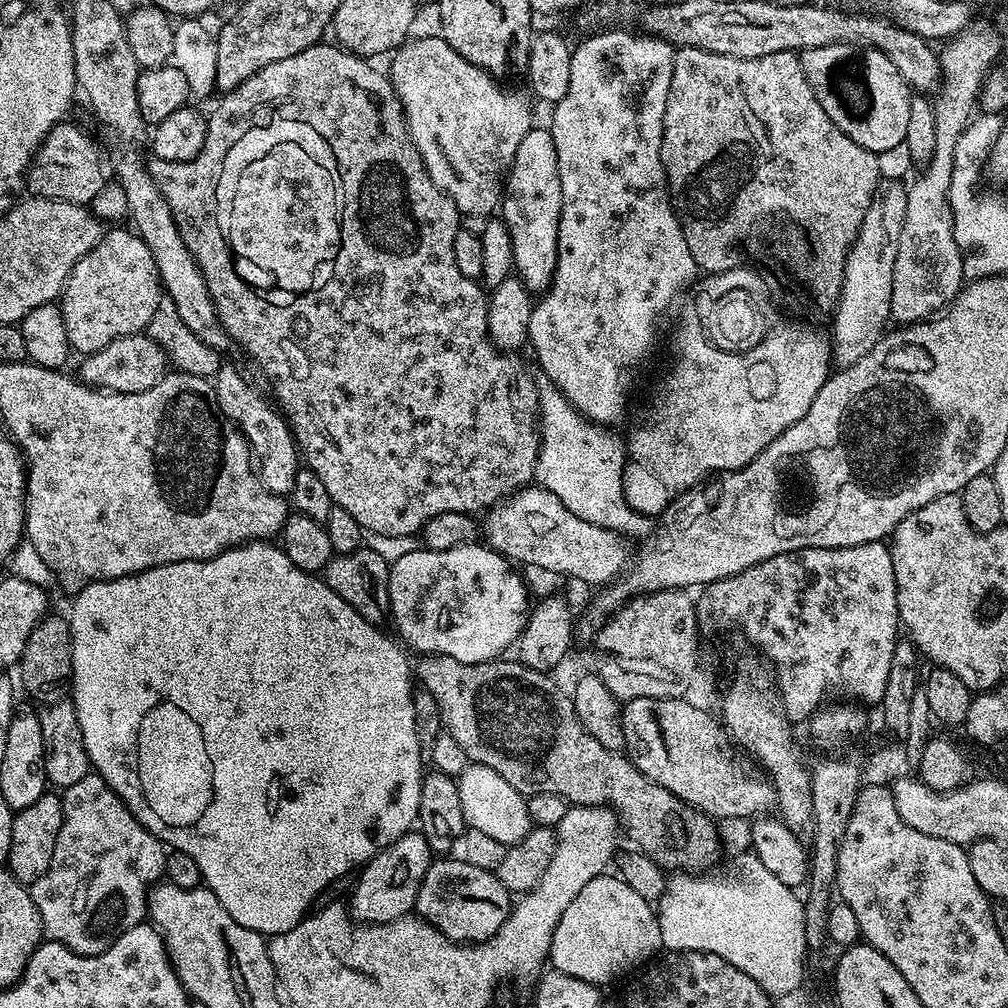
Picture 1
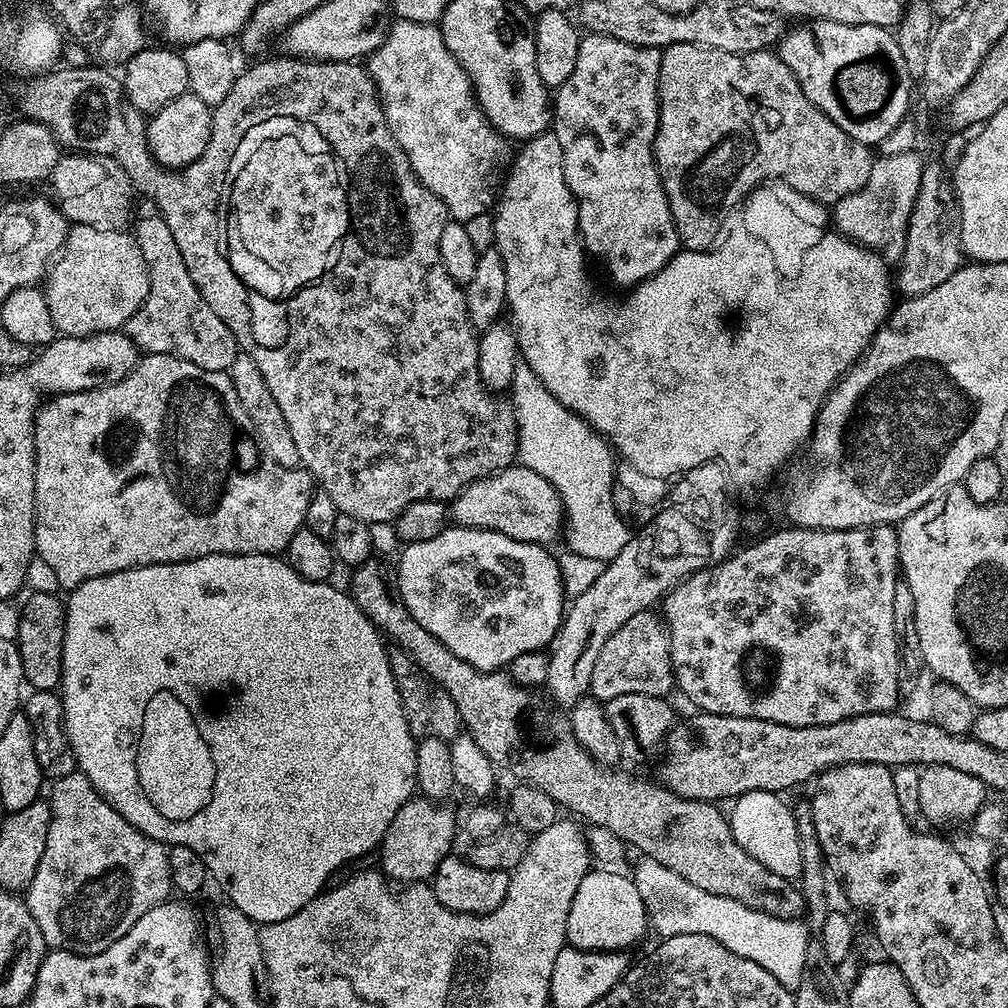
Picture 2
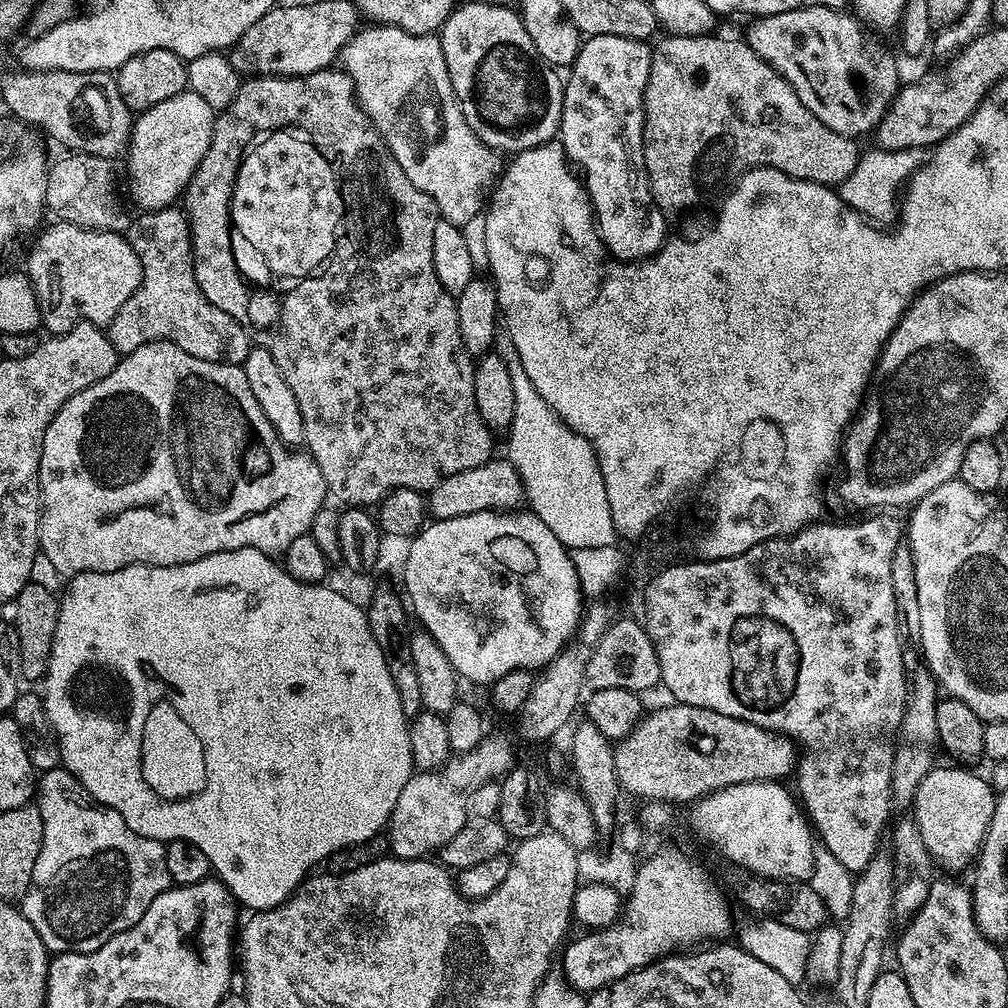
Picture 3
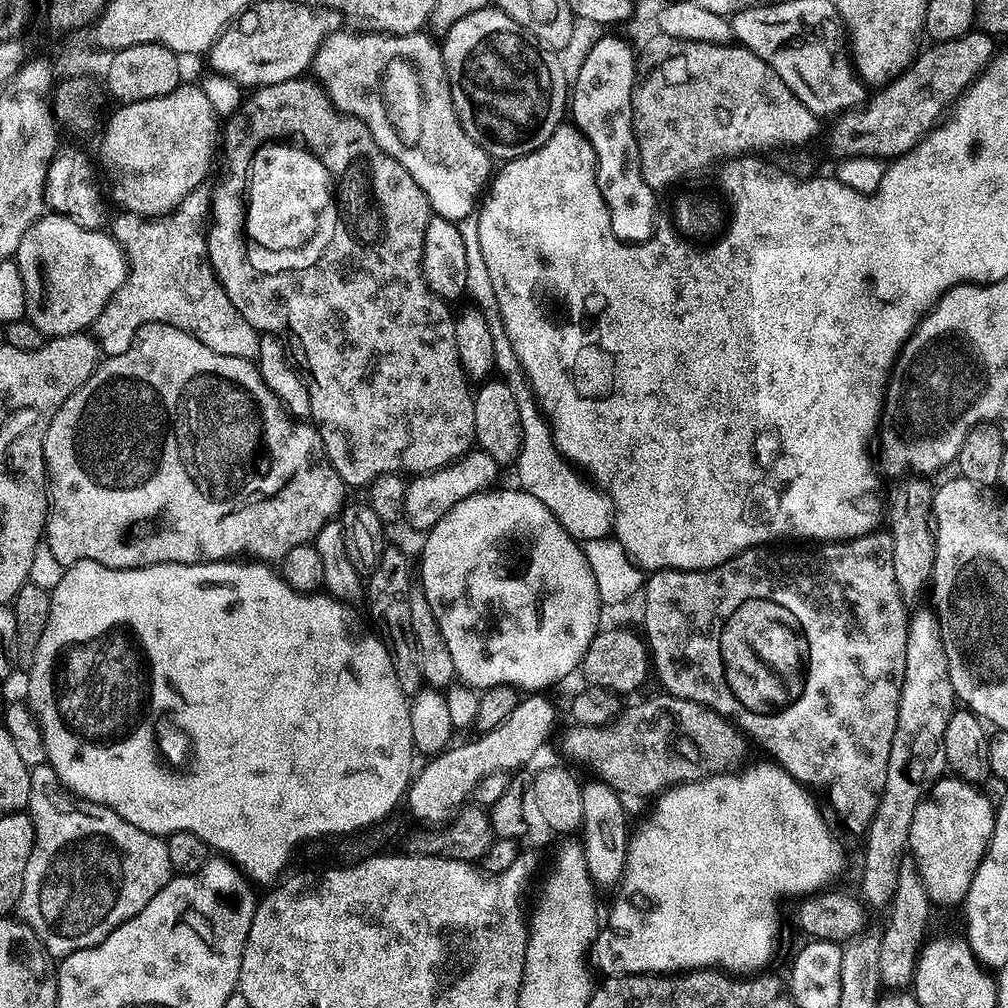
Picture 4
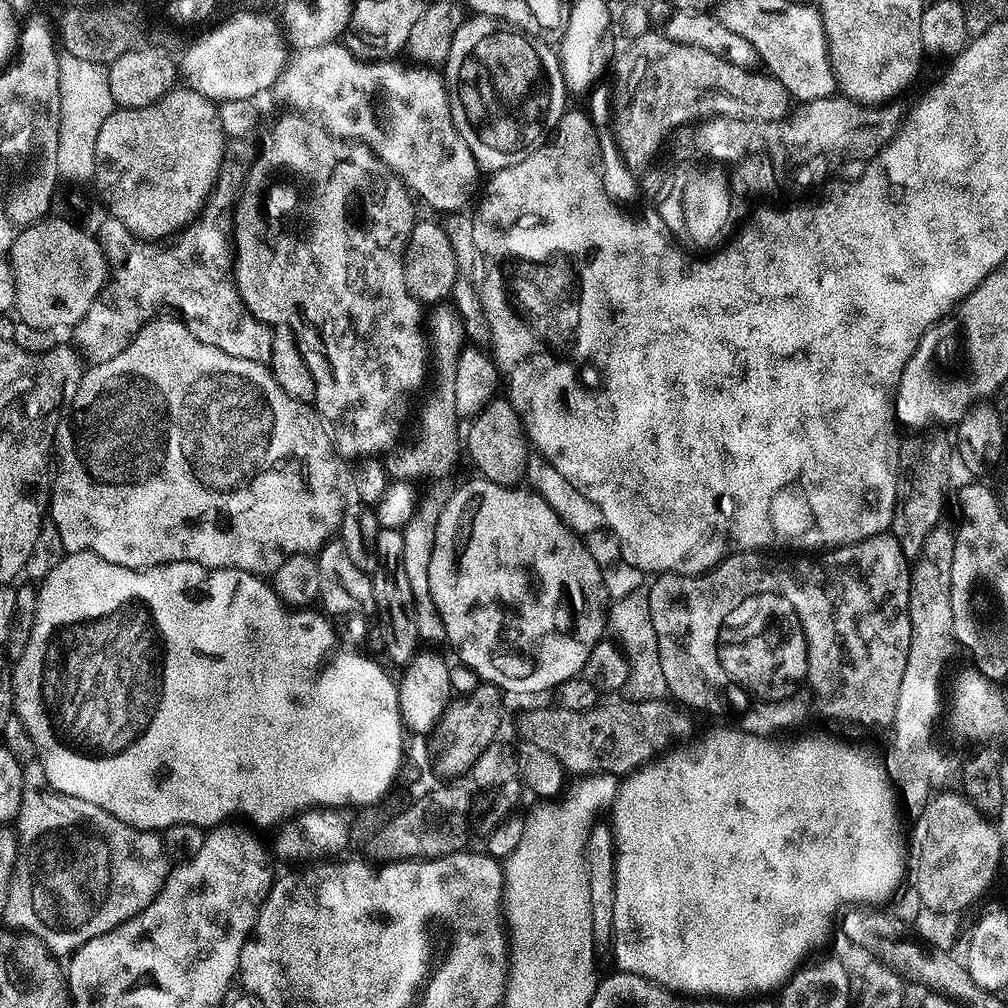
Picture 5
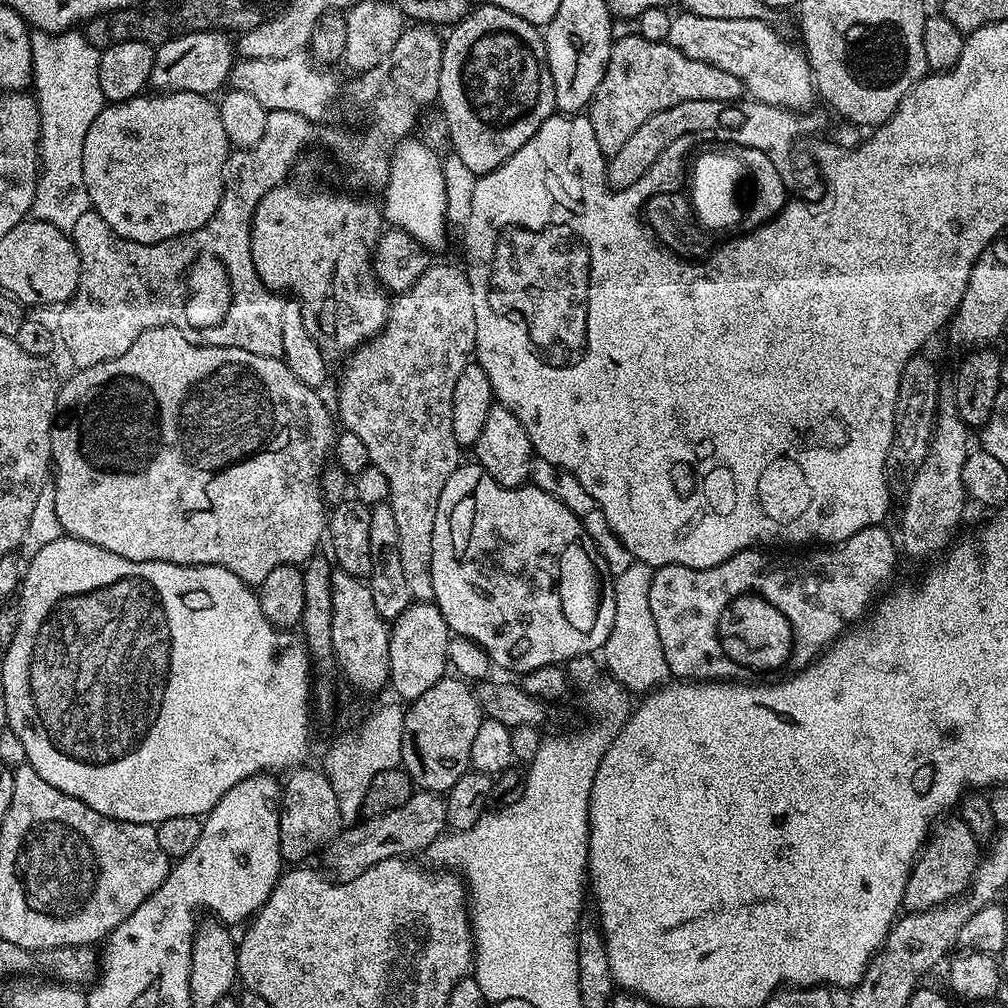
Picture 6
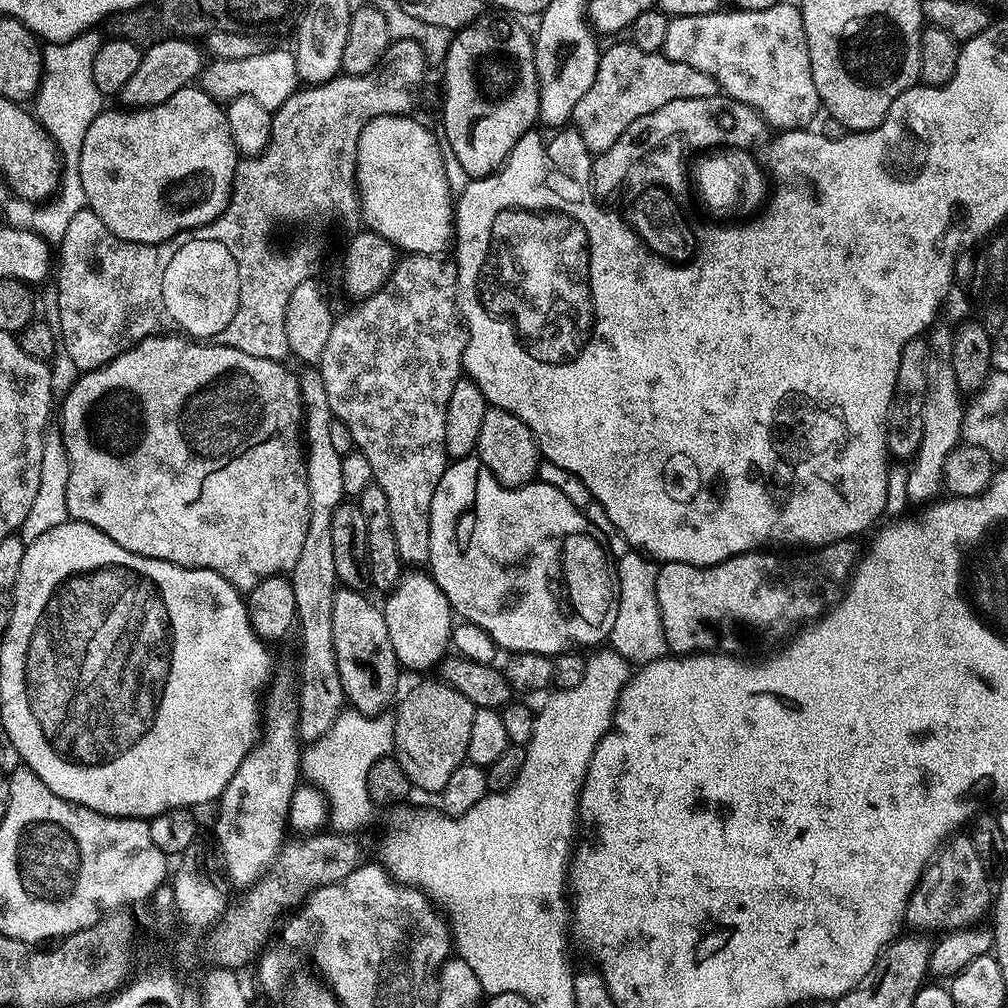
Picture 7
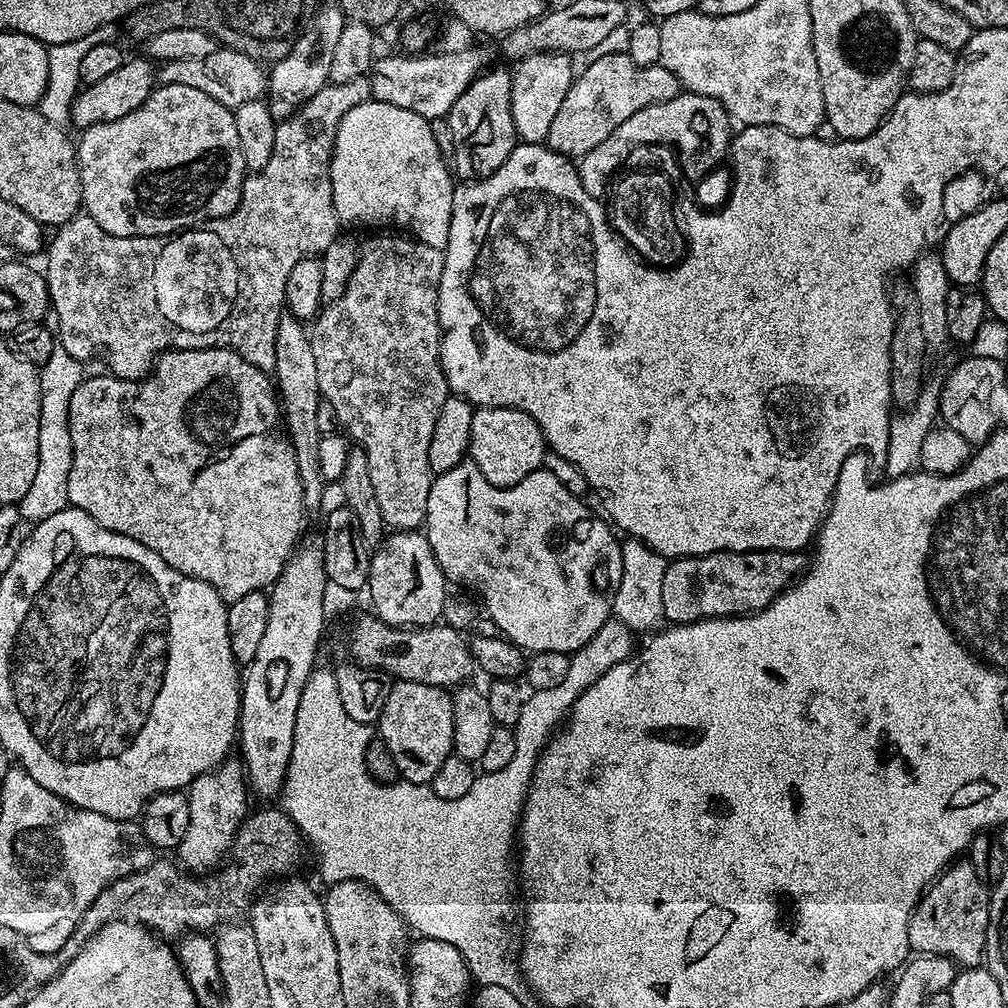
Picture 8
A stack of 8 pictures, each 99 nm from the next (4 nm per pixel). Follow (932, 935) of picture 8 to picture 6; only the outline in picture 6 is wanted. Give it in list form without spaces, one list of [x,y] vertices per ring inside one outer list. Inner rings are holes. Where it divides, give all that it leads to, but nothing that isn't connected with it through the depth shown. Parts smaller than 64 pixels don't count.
[[[958,818],[941,819],[931,829],[920,855],[916,857],[916,863],[912,866],[912,873],[908,875],[903,907],[908,912],[925,912],[965,895],[976,875],[981,856],[981,845],[976,843],[974,834],[970,834],[970,826],[966,826],[966,822]]]

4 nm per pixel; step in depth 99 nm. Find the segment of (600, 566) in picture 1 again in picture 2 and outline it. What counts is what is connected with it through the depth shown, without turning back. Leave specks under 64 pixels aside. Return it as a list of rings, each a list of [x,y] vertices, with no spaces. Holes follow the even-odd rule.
[[[509,466],[493,476],[467,484],[450,501],[450,516],[461,528],[485,528],[515,540],[545,546],[561,535],[565,523],[564,503],[550,482],[523,466]]]

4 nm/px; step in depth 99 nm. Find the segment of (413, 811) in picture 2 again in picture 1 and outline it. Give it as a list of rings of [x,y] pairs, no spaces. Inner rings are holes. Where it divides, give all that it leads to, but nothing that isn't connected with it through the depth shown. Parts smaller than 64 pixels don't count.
[[[409,830],[389,848],[383,848],[359,869],[355,877],[357,880],[352,888],[352,904],[350,903],[353,921],[361,924],[385,924],[409,915],[416,907],[420,883],[433,859],[430,842],[420,830]]]

